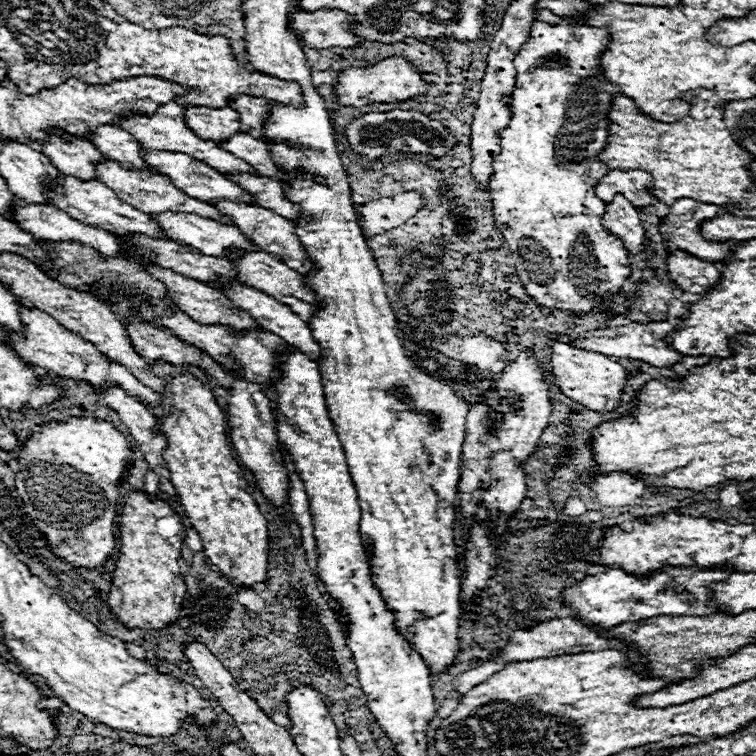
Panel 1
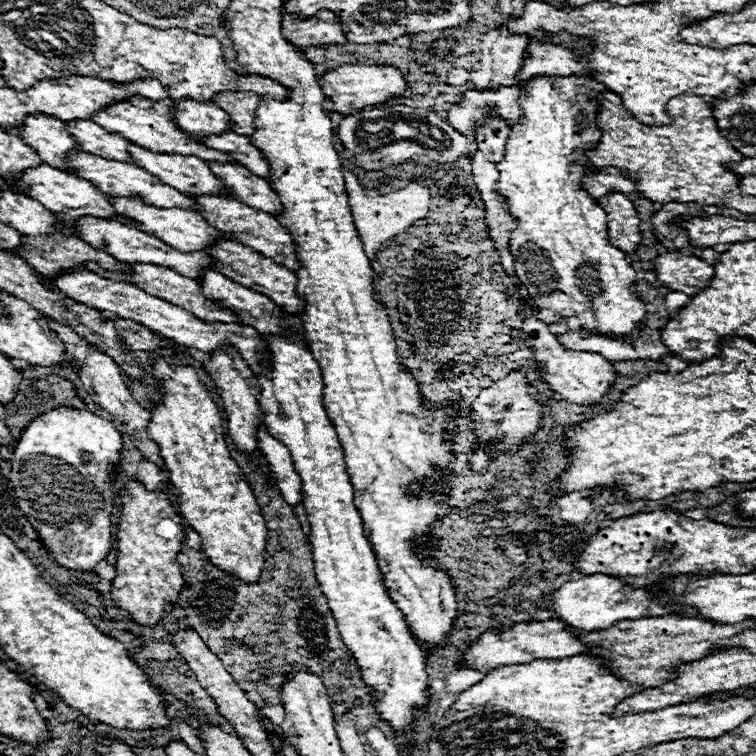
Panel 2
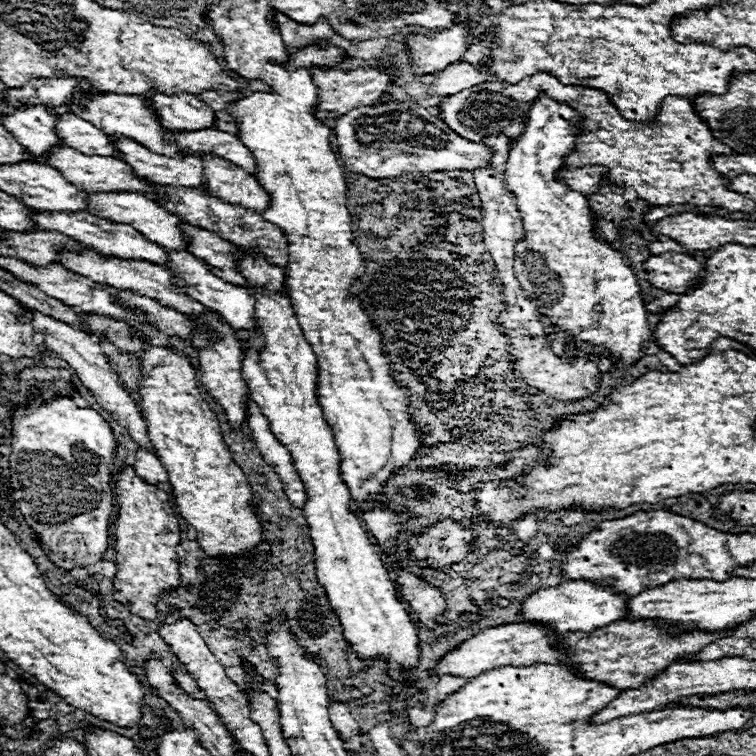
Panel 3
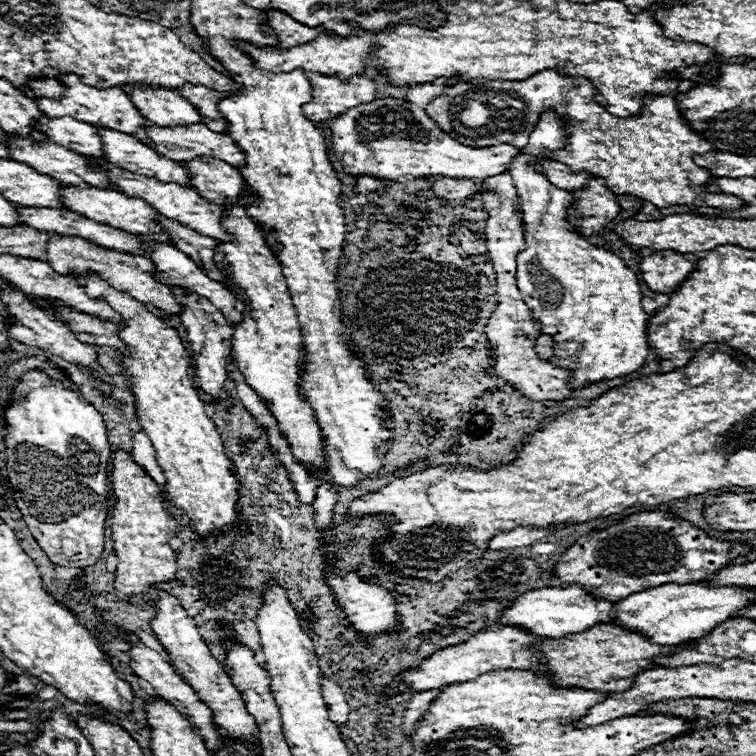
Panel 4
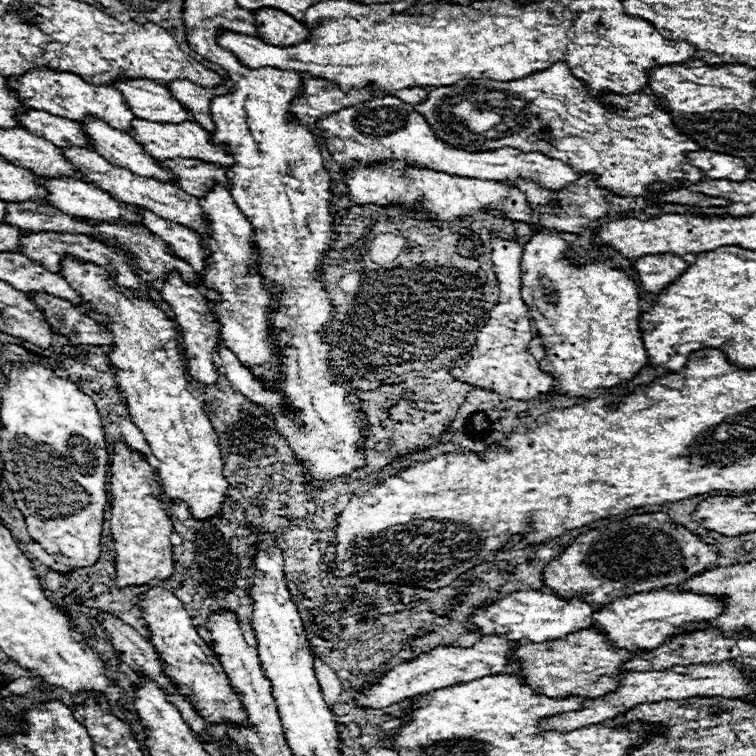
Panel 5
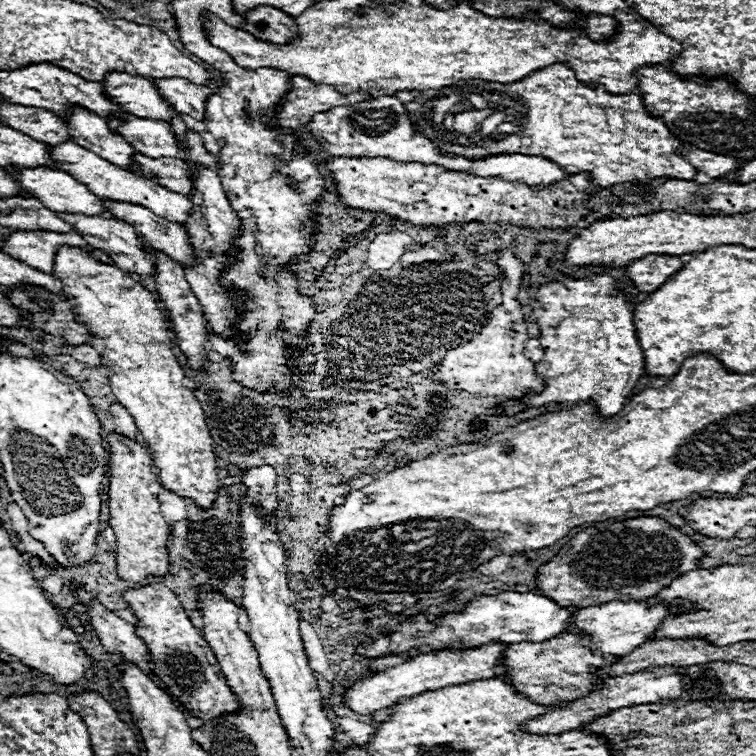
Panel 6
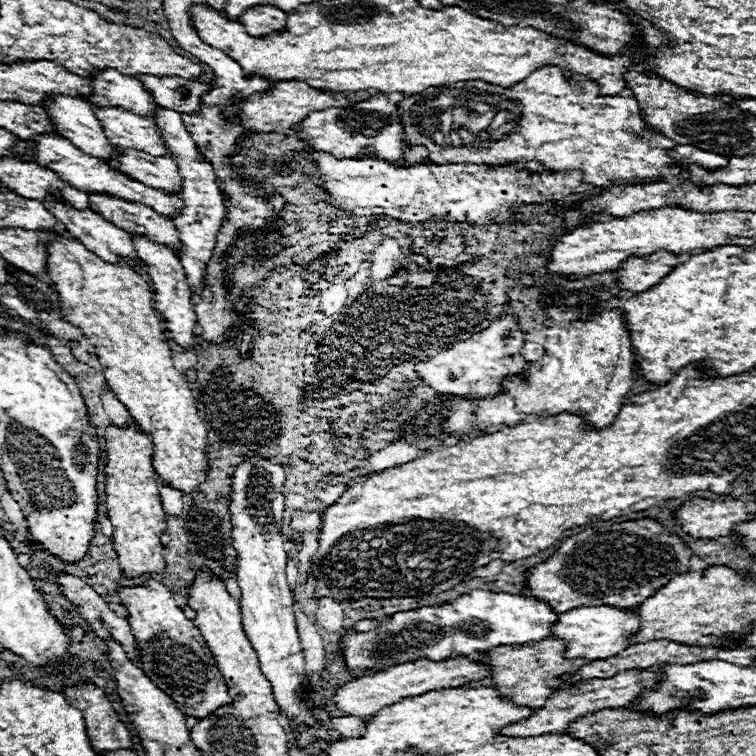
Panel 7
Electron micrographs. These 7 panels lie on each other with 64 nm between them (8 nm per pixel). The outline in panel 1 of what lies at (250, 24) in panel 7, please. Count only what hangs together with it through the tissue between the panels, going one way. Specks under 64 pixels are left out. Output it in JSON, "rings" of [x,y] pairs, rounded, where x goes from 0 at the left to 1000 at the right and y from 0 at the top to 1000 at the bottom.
{"rings":[[[450,13],[389,16],[384,21],[384,40],[394,42],[410,63],[471,63],[484,56],[466,45],[460,19]]]}

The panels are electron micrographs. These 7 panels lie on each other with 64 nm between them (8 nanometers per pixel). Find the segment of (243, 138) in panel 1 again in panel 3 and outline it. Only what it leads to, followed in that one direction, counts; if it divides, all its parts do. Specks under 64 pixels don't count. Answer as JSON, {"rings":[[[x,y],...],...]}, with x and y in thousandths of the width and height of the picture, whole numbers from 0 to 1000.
{"rings":[[[257,172],[257,175],[230,175],[233,188],[241,196],[251,198],[267,198],[267,201],[280,201],[307,217],[317,217],[328,230],[339,228],[339,212],[336,204],[323,193],[323,188],[302,175],[291,172]]]}

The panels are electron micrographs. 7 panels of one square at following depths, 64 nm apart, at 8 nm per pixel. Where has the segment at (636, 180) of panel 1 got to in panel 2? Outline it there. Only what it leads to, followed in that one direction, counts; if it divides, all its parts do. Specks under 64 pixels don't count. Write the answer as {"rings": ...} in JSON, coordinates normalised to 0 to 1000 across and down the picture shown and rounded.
{"rings":[[[810,220],[796,222],[791,230],[775,230],[772,246],[788,265],[804,259],[807,254],[825,254],[831,262],[833,259],[847,262],[841,241],[836,241],[828,228],[820,228],[817,222],[810,222]]]}

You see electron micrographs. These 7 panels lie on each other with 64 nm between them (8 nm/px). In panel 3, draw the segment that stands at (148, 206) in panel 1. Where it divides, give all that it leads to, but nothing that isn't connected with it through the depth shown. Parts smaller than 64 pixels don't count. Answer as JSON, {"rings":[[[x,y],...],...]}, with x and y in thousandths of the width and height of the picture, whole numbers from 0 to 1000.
{"rings":[[[82,193],[82,196],[71,196],[63,209],[48,209],[48,214],[66,217],[77,228],[82,228],[93,241],[98,241],[101,246],[116,249],[119,254],[185,254],[185,257],[196,259],[196,265],[206,265],[201,241],[196,241],[193,235],[185,235],[175,225],[175,220],[169,220],[167,214],[148,209],[148,206],[116,206],[116,204],[101,201],[90,193]]]}

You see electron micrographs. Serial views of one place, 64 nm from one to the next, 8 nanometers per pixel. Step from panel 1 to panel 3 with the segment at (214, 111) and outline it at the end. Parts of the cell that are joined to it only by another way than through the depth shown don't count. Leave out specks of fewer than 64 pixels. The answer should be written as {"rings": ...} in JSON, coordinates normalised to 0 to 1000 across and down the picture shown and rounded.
{"rings":[[[193,124],[220,169],[286,169],[286,153],[254,124]]]}

